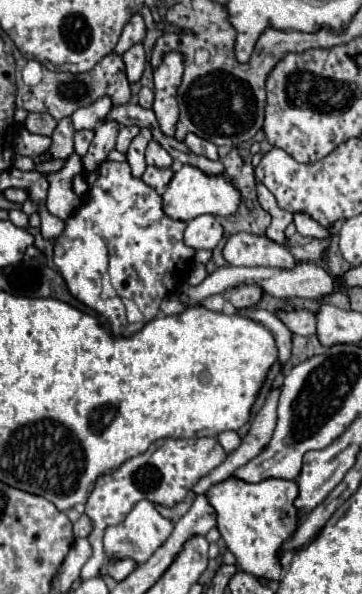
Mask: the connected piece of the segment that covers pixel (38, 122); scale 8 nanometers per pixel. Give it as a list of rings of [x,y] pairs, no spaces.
[[[29,113],[25,119],[25,129],[31,133],[51,135],[57,127],[57,121],[49,113]]]

